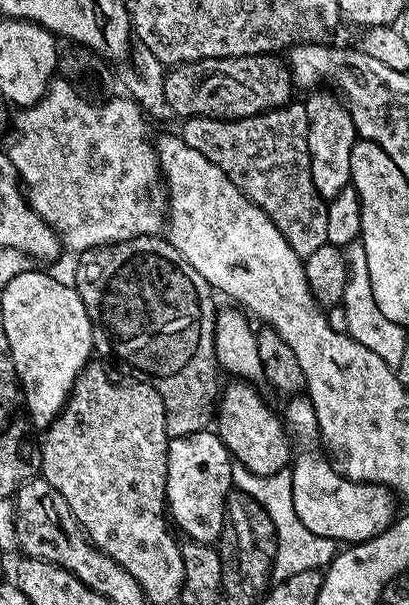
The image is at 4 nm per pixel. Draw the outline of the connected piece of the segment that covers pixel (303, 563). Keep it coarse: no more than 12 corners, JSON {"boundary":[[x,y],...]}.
{"boundary":[[235,464],[237,492],[260,503],[278,540],[275,582],[329,566],[336,542],[292,507],[289,468],[265,477]]}

